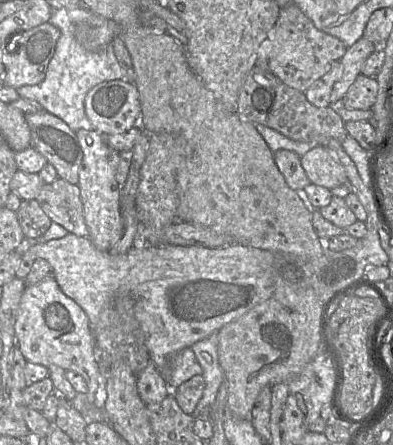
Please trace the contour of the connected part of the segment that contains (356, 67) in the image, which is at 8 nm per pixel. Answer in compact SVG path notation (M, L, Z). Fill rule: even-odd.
M362 37L340 59L343 66L341 78L334 84L330 105L340 105L342 97L346 94L356 78L361 74L361 69L367 58L375 51L375 44Z

